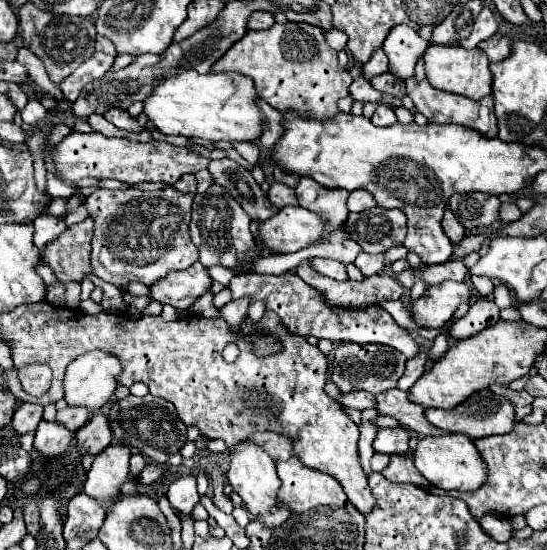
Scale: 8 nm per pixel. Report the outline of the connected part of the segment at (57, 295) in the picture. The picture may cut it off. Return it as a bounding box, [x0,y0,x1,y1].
[46,284,64,306]

